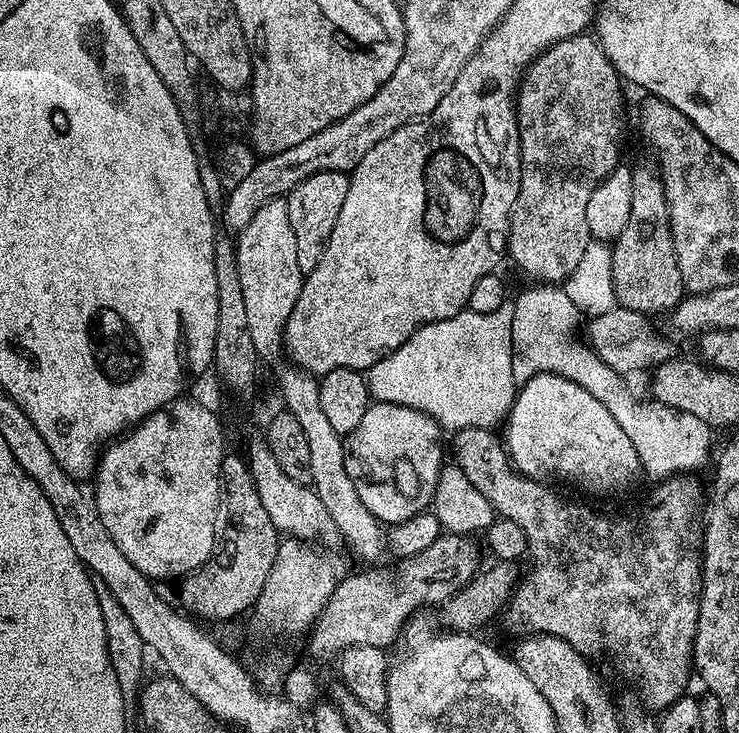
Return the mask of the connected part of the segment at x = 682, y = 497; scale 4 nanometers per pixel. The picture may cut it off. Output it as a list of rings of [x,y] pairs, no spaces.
[[[679,474],[677,476],[670,476],[667,480],[661,480],[659,483],[655,485],[656,488],[652,493],[647,493],[643,497],[643,500],[648,503],[648,572],[600,572],[600,576],[592,576],[592,572],[588,572],[588,588],[523,588],[520,583],[515,585],[514,591],[506,605],[506,613],[508,612],[508,620],[512,624],[520,624],[524,623],[529,633],[539,634],[541,636],[557,636],[558,638],[562,638],[566,642],[570,642],[570,646],[574,646],[574,650],[578,650],[582,653],[583,656],[589,658],[595,658],[595,656],[608,656],[608,660],[612,663],[612,668],[617,672],[618,675],[621,676],[622,679],[625,680],[628,684],[633,684],[636,687],[636,692],[638,695],[644,699],[644,704],[648,708],[653,708],[656,711],[656,714],[663,713],[665,708],[669,708],[672,703],[676,700],[679,700],[681,696],[685,695],[689,691],[688,688],[688,675],[693,675],[694,672],[694,661],[692,658],[692,647],[694,646],[694,642],[696,641],[696,627],[698,626],[698,610],[700,609],[700,595],[702,594],[702,586],[704,585],[704,566],[702,563],[701,556],[701,548],[702,541],[704,538],[704,524],[702,523],[702,517],[706,512],[706,488],[699,484],[698,481],[695,480],[695,475],[692,474]]]

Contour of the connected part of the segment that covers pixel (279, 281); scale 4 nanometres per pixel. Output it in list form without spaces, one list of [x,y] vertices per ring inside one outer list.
[[[277,198],[259,208],[250,222],[239,229],[235,245],[250,338],[257,357],[261,361],[272,360],[276,351],[281,351],[284,327],[290,318],[290,310],[294,310],[294,302],[298,302],[306,275],[298,270],[298,245],[294,239],[294,229],[290,227],[287,199]]]

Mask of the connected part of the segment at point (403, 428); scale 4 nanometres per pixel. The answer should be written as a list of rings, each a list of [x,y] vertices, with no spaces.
[[[369,403],[362,422],[346,437],[346,470],[362,505],[384,526],[414,518],[431,505],[446,452],[440,449],[442,429],[431,416],[405,404]]]

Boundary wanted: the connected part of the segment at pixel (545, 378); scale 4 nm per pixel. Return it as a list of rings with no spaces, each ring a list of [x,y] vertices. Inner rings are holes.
[[[552,372],[538,374],[534,378],[530,378],[530,382],[522,385],[516,393],[516,400],[512,403],[512,411],[506,417],[507,424],[506,447],[508,455],[512,457],[512,462],[519,472],[524,476],[529,476],[531,480],[539,480],[541,482],[565,480],[566,483],[577,484],[578,487],[585,488],[588,492],[612,492],[615,488],[622,487],[632,475],[637,475],[640,472],[638,454],[634,454],[634,442],[630,442],[630,438],[626,438],[626,430],[622,430],[622,426],[618,426],[618,422],[614,422],[614,414],[610,414],[610,410],[606,410],[606,406],[602,406],[602,402],[598,402],[598,398],[594,398],[594,394],[586,394],[586,390],[582,390],[582,386],[578,386],[561,376],[555,376]]]

